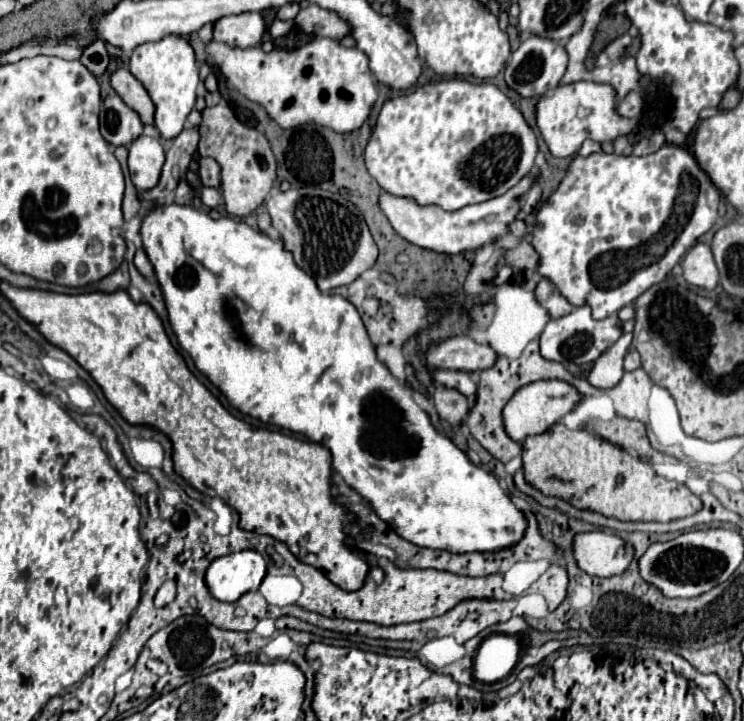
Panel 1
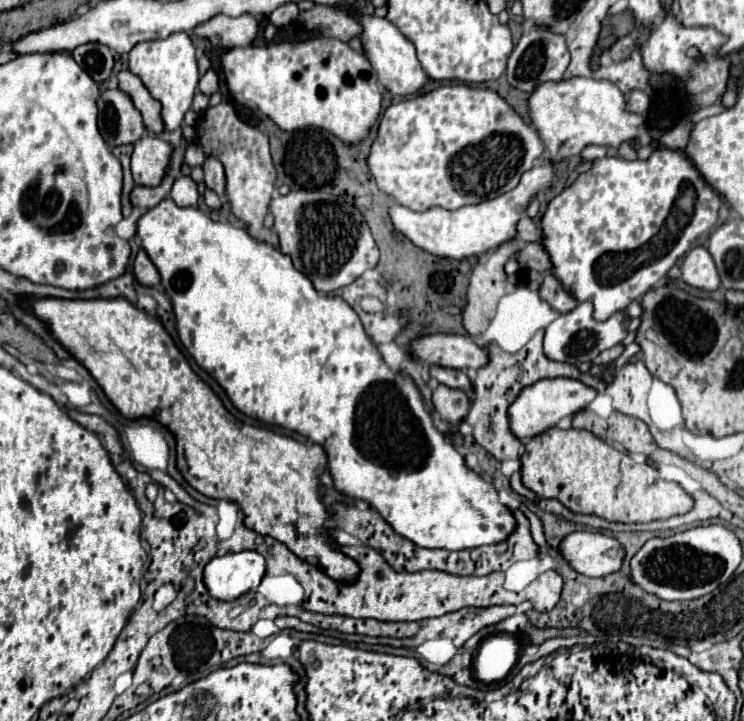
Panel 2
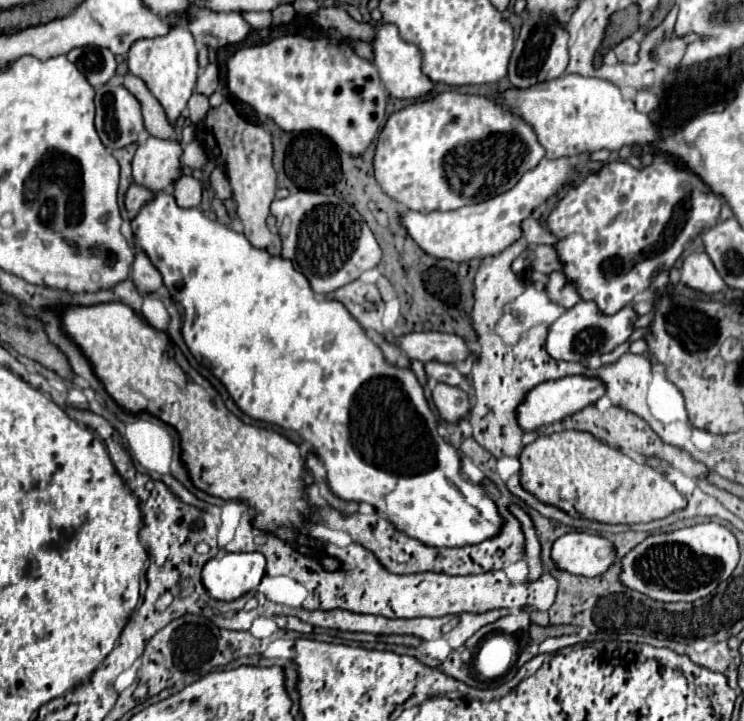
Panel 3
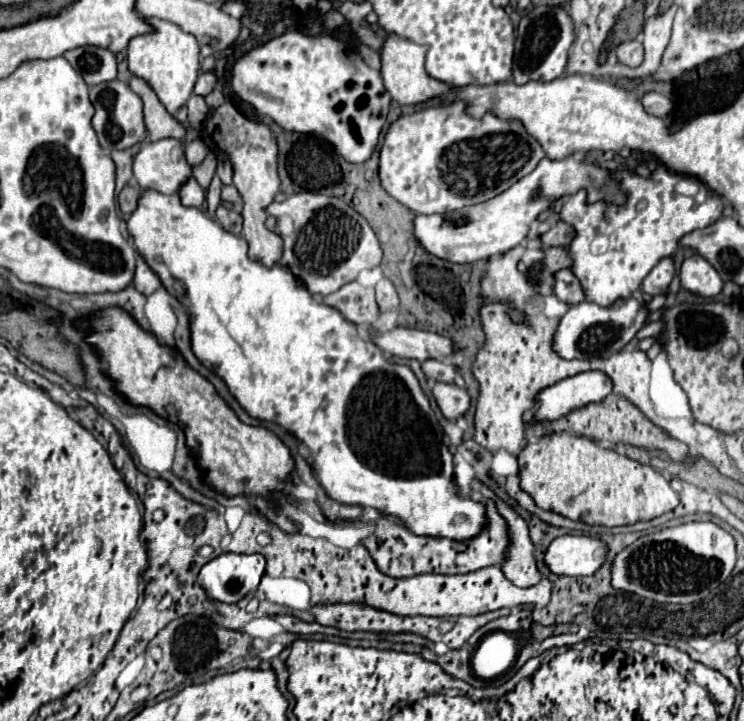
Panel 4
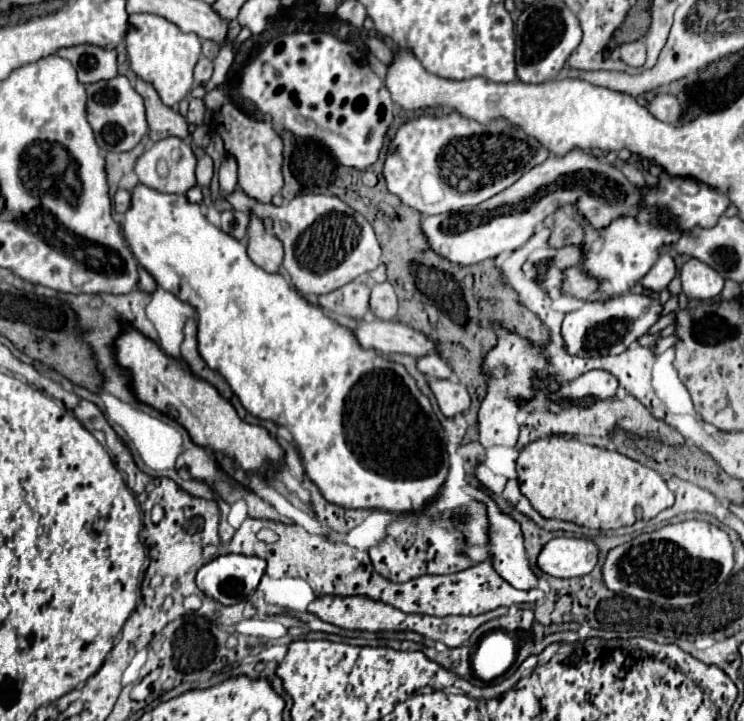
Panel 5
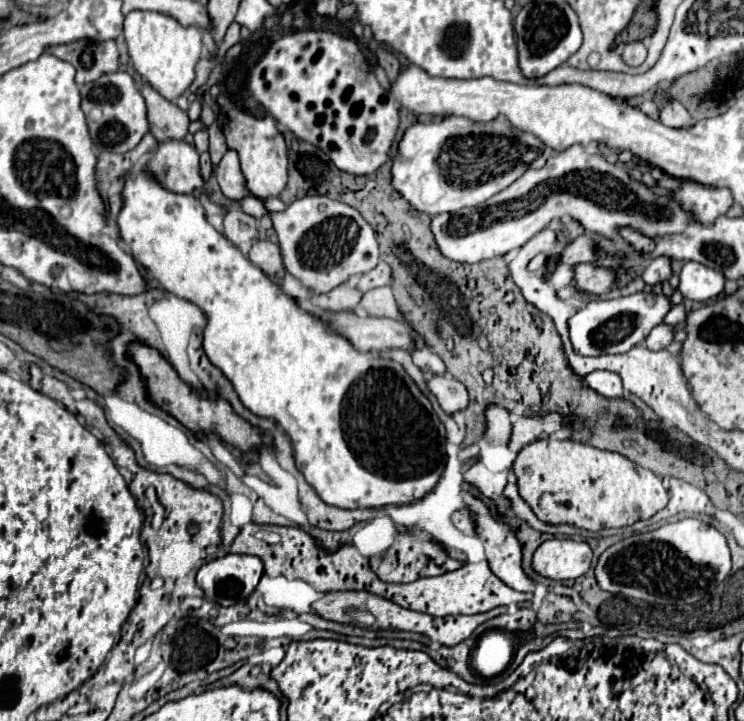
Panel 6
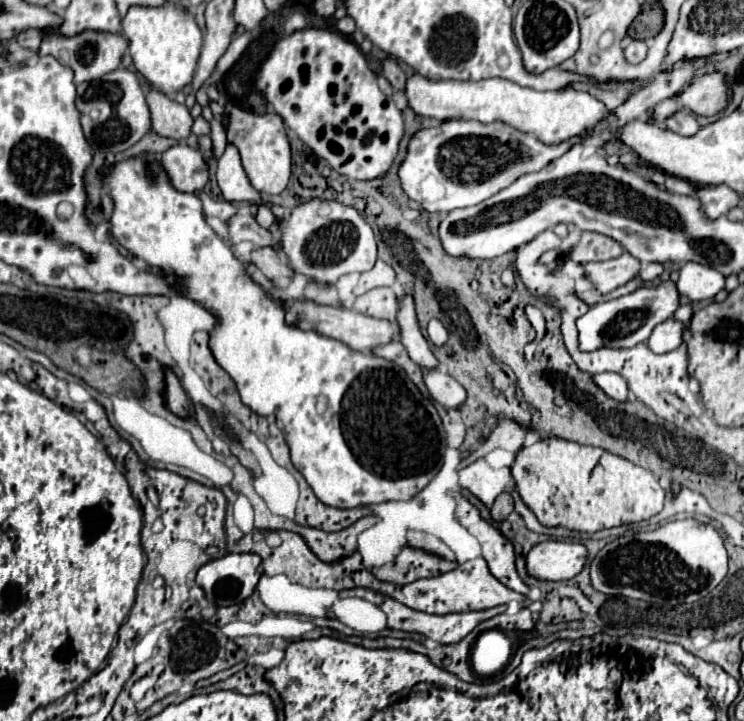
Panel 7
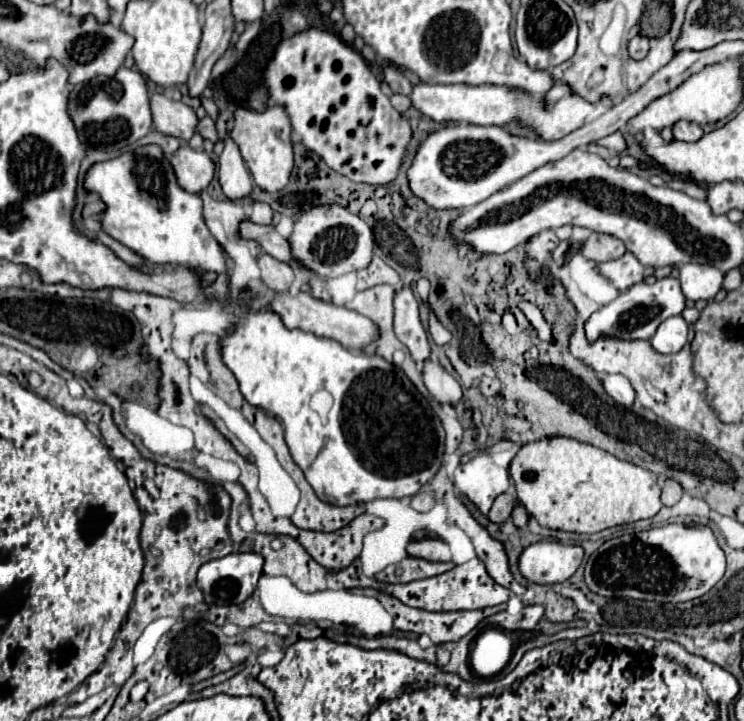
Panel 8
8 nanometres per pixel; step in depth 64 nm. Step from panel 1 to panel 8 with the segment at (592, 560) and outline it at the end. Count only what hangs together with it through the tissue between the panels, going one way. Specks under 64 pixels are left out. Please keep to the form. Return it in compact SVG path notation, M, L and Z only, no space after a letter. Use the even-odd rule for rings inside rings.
M542 540L528 546L520 556L520 572L536 584L556 584L568 580L582 564L584 548Z

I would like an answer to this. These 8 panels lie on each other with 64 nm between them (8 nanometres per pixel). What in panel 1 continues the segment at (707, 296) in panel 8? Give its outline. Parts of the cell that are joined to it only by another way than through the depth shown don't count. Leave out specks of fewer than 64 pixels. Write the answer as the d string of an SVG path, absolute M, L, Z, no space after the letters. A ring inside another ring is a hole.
M698 242L686 252L682 260L682 270L684 270L686 282L694 286L712 290L718 284L718 268L712 256L712 248L708 244Z

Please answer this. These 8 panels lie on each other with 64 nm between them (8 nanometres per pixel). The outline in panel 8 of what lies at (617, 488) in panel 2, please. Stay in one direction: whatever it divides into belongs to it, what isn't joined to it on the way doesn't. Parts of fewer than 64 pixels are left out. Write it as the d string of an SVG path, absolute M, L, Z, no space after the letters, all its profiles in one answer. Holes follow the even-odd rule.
M556 436L524 444L510 464L518 502L540 526L594 534L604 528L652 518L660 512L660 486L650 470L572 438Z

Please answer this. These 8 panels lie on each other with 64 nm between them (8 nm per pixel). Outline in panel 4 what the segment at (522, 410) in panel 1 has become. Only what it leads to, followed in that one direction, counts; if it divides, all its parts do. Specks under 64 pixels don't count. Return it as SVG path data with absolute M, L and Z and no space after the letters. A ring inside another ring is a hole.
M582 372L564 378L552 386L542 388L536 394L536 410L530 418L536 422L554 422L572 410L578 410L590 402L600 402L612 392L612 382L602 372Z

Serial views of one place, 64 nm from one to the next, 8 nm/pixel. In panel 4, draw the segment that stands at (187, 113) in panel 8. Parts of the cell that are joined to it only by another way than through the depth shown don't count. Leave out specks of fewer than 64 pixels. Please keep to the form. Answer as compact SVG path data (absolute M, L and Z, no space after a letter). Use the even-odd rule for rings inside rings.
M132 76L128 86L144 102L144 122L146 122L146 130L148 130L150 140L162 140L162 138L182 140L184 138L184 134L186 134L184 126L178 124L176 118L168 114L168 110L162 106L158 96L152 92L152 88L142 78Z

